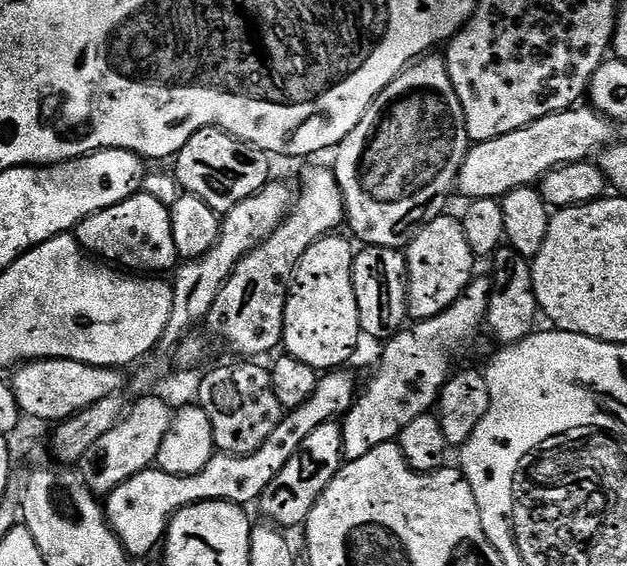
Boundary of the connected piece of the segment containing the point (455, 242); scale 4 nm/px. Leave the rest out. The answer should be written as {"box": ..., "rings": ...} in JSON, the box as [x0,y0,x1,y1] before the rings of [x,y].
{"box":[405,213,477,320],"rings":[[[451,213],[438,215],[433,221],[414,232],[411,244],[405,249],[407,257],[407,313],[412,320],[432,319],[470,285],[476,274],[477,257],[469,249],[469,241],[465,241],[465,229],[458,218]]]}

